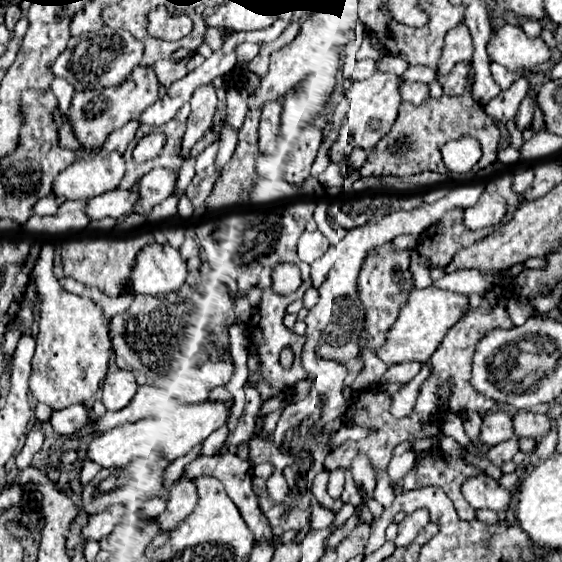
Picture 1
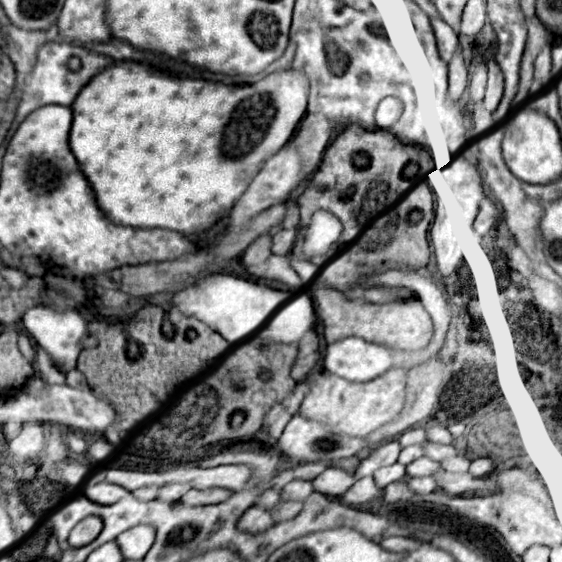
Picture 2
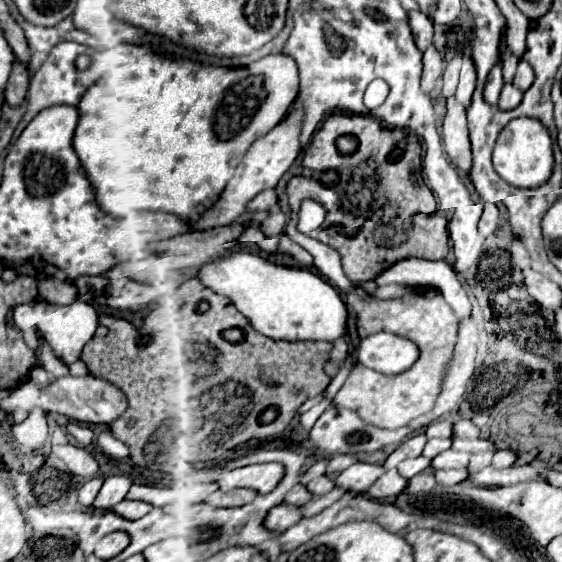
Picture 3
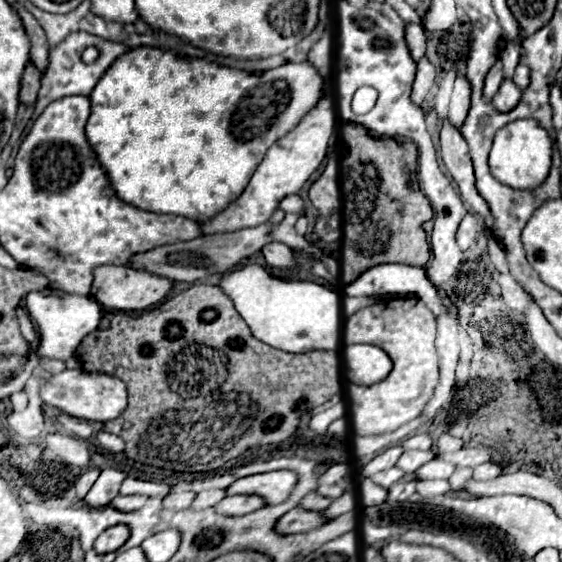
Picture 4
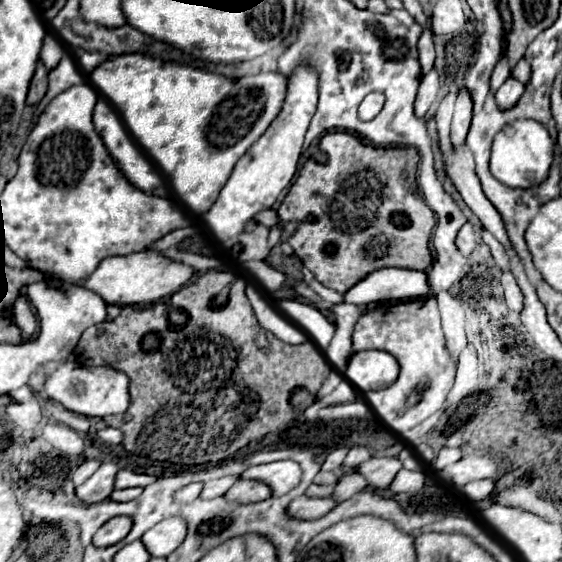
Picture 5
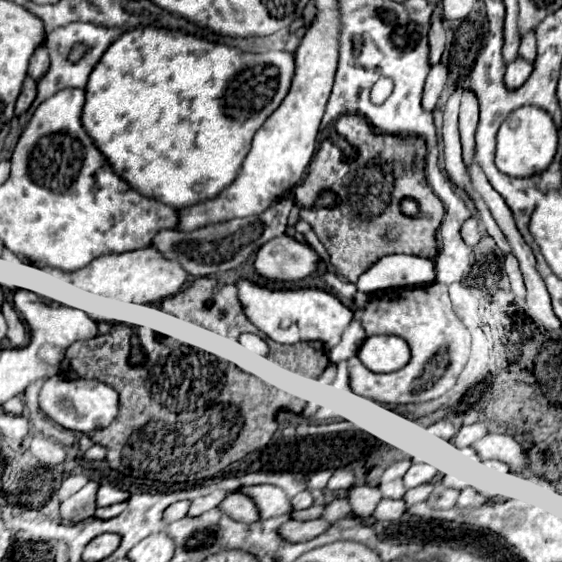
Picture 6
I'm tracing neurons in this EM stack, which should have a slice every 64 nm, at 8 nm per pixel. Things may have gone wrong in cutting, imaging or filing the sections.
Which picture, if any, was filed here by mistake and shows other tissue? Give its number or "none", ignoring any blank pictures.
1

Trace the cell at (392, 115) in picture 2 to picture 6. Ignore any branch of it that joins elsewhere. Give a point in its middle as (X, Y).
(380, 94)

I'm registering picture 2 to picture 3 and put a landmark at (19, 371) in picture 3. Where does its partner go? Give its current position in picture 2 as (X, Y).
(14, 379)

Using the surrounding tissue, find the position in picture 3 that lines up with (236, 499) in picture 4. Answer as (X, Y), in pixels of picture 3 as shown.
(235, 489)

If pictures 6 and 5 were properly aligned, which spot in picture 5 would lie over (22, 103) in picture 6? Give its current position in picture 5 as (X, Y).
(32, 101)

